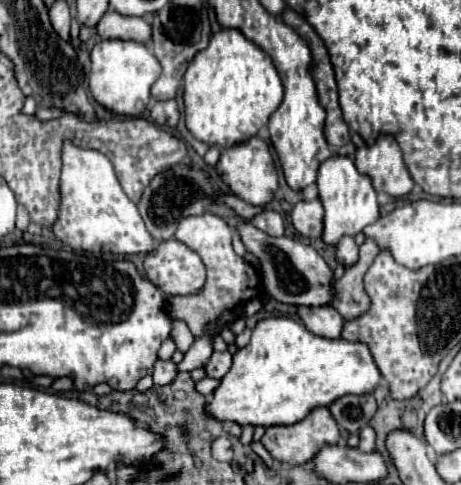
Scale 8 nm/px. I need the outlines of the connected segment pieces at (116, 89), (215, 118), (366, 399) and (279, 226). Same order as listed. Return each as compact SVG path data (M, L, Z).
M99 41L91 51L89 89L99 105L117 113L139 117L149 103L149 89L161 75L159 61L149 45L139 41Z
M223 29L211 37L209 47L189 63L183 87L187 129L195 139L223 149L255 137L283 101L283 85L271 57L237 29Z
M373 393L345 395L329 405L329 411L335 417L337 425L347 429L351 435L359 433L359 429L371 421L375 409L377 405Z
M263 209L261 213L257 213L255 217L249 219L249 223L261 231L265 231L267 235L273 235L273 237L281 237L283 235L283 219L279 213L275 211L269 211L269 209Z

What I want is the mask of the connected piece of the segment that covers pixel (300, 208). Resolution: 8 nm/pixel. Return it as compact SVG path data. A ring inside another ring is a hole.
M319 199L315 201L299 201L291 211L293 227L303 237L321 237L323 231L323 205Z

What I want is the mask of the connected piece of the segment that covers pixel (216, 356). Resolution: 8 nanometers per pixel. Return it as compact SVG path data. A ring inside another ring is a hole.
M213 351L213 355L209 357L209 361L205 363L205 373L207 377L213 377L213 379L221 379L231 367L231 353L229 351Z

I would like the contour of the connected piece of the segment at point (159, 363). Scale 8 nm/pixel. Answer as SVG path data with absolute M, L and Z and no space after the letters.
M163 359L155 361L155 367L153 367L155 385L167 385L171 383L171 379L175 379L175 375L177 375L177 365L173 361L163 361Z

